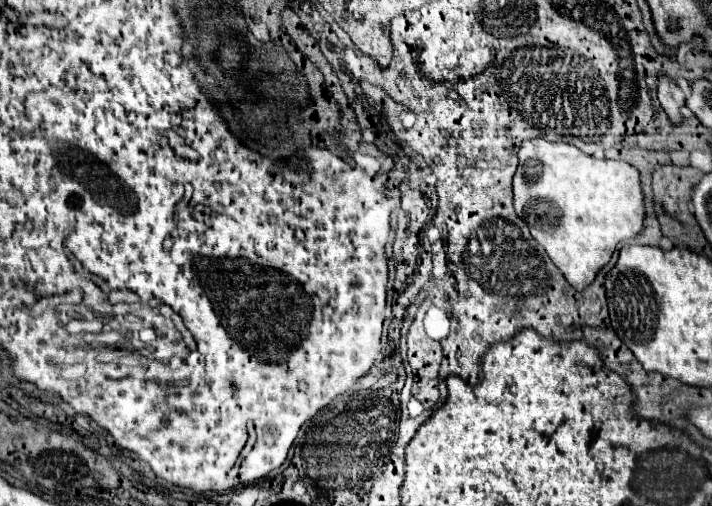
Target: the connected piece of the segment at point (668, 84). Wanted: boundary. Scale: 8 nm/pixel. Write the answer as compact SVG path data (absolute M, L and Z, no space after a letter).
M658 74L658 100L662 104L662 108L666 110L666 114L670 116L672 122L680 122L682 114L680 114L680 106L684 106L686 96L684 92L678 88L678 84L666 76L666 74Z

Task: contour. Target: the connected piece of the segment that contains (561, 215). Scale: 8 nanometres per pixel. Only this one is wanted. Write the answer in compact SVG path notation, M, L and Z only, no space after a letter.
M542 138L522 142L518 168L512 178L514 210L530 228L530 234L548 252L550 260L564 274L574 290L584 290L598 270L612 258L618 242L634 238L644 226L644 204L638 170L620 160L598 160L580 152L572 144L546 142Z

